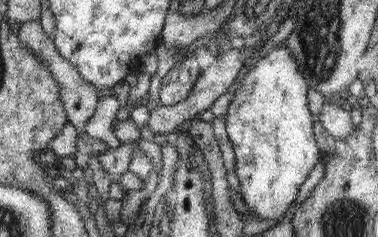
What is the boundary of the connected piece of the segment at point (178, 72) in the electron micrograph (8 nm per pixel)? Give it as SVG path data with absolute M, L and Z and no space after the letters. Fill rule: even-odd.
M190 54L180 65L172 67L162 78L160 102L162 105L174 106L186 101L200 76L198 58Z

